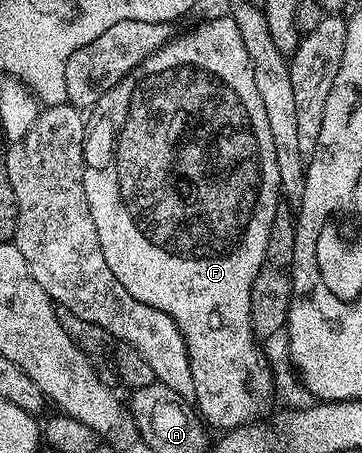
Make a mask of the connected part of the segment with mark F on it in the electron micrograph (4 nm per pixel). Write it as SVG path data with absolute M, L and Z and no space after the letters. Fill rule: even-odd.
M231 16L225 18L209 18L206 22L198 24L194 30L189 30L186 34L179 33L166 42L164 46L143 60L133 71L123 76L114 87L112 87L94 106L87 118L87 129L85 132L85 167L83 168L83 188L87 192L87 204L91 208L91 220L95 220L95 232L99 232L99 244L103 248L103 260L107 260L107 268L115 272L115 280L135 296L143 304L155 308L159 312L167 312L171 320L181 330L181 335L185 337L187 346L187 356L191 362L191 380L193 381L193 398L197 402L196 409L200 417L204 419L210 427L218 426L218 431L228 432L234 430L236 426L247 426L256 423L272 406L275 406L275 391L273 389L273 373L266 360L262 347L258 345L253 336L251 328L251 288L255 284L255 276L259 276L259 268L267 260L269 249L267 248L267 236L271 236L271 220L275 220L275 208L279 201L281 192L281 181L279 180L279 164L275 164L275 143L271 141L271 127L267 124L267 112L263 109L263 99L259 96L259 88L255 88L255 72L251 60L247 56L247 47L243 44L243 36L239 36L239 28Z

